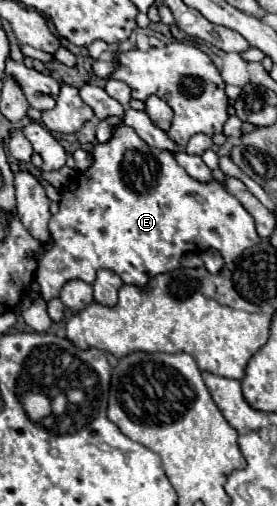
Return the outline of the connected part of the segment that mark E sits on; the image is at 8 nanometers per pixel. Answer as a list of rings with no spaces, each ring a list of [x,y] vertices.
[[[126,124],[114,128],[112,138],[104,144],[94,146],[92,166],[78,176],[78,182],[62,190],[60,210],[50,218],[50,234],[54,238],[52,250],[48,250],[38,260],[36,282],[46,302],[58,298],[60,288],[78,278],[86,284],[92,284],[100,268],[114,270],[124,284],[146,286],[148,280],[162,272],[178,269],[178,262],[184,252],[204,252],[214,248],[222,254],[224,262],[232,262],[246,248],[260,242],[258,232],[254,230],[254,218],[242,210],[242,204],[226,190],[218,180],[198,182],[180,168],[172,154],[166,150],[154,150]]]

